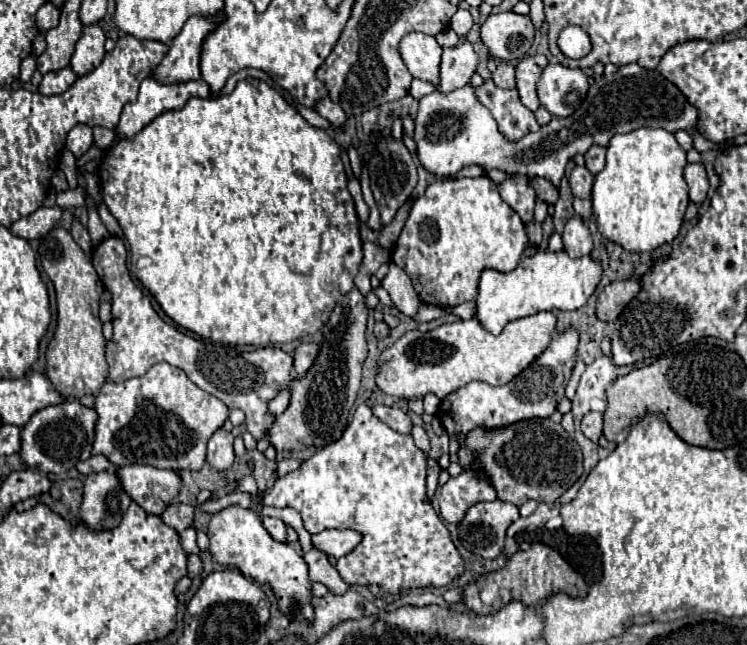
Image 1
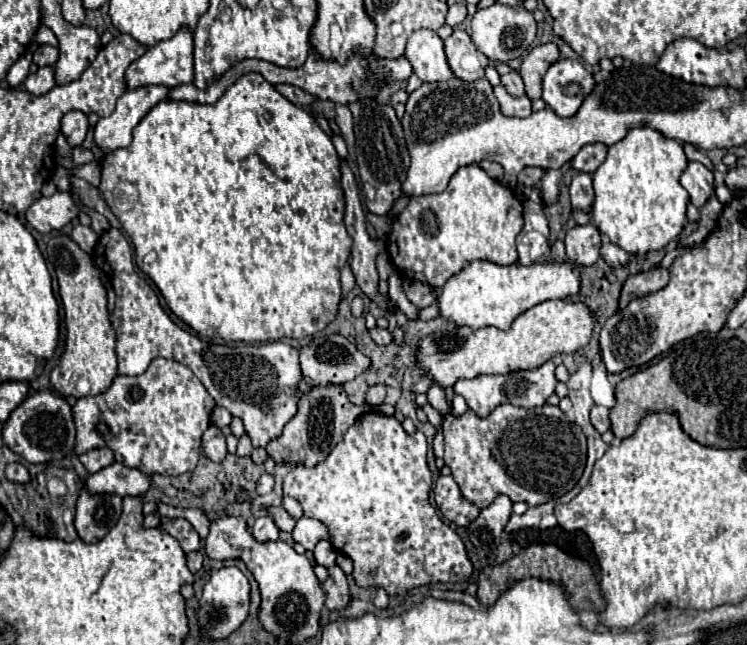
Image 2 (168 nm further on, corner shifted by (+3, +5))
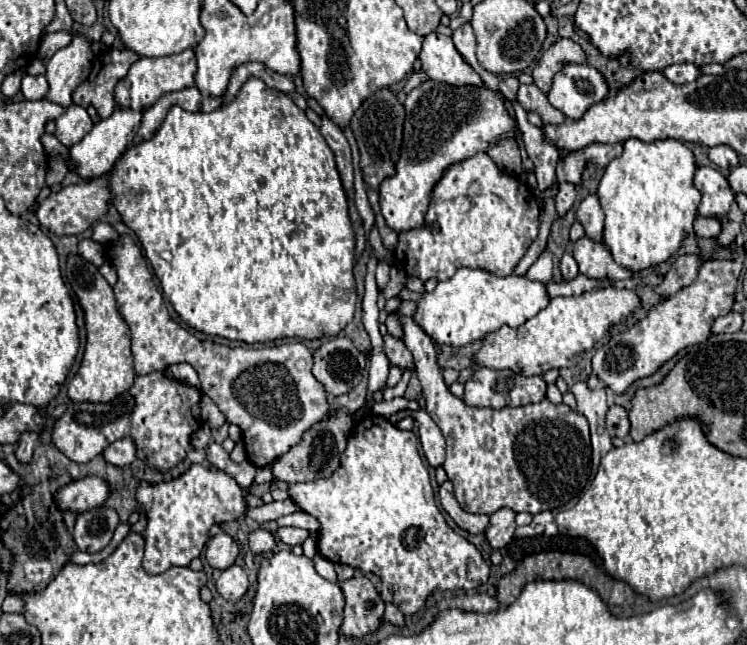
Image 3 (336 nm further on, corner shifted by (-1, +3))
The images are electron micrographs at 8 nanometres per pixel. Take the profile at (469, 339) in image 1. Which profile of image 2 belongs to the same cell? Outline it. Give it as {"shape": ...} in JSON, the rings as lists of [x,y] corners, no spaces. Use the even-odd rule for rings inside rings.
{"shape":[[[546,300],[518,316],[506,332],[490,326],[480,330],[456,326],[426,336],[420,346],[418,366],[426,368],[434,382],[442,388],[454,386],[462,378],[476,378],[480,374],[534,370],[544,362],[552,360],[556,354],[574,354],[576,350],[584,348],[592,338],[594,324],[596,316],[590,312],[588,304],[568,300]]]}

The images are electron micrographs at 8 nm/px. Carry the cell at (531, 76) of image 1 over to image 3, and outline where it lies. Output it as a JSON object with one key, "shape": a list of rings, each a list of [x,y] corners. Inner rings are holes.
{"shape":[[[560,38],[558,42],[554,42],[544,54],[542,58],[538,60],[538,64],[534,66],[532,70],[532,78],[534,78],[534,84],[544,92],[548,94],[550,86],[552,86],[552,78],[556,72],[560,72],[566,64],[572,64],[572,62],[578,62],[578,64],[584,64],[586,62],[586,56],[582,52],[582,48],[568,40],[568,38]]]}

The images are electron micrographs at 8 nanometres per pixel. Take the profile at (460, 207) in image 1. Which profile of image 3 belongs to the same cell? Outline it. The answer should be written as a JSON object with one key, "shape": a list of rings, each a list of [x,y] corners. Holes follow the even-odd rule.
{"shape":[[[478,154],[478,158],[468,158],[462,160],[438,182],[438,186],[432,192],[432,204],[426,212],[426,222],[422,228],[412,228],[406,232],[398,234],[398,246],[396,246],[396,266],[402,268],[408,276],[416,276],[422,282],[434,278],[438,282],[444,282],[454,276],[454,272],[462,266],[466,268],[482,268],[482,270],[494,270],[494,274],[510,274],[520,258],[526,254],[528,246],[536,240],[538,236],[538,220],[540,208],[528,192],[522,182],[514,176],[508,176],[502,172],[488,154]]]}

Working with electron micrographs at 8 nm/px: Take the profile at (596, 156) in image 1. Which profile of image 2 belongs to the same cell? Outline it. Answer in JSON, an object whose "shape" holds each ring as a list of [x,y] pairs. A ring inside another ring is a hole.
{"shape":[[[588,144],[586,148],[582,148],[572,160],[570,160],[570,166],[578,172],[588,172],[592,174],[606,158],[606,152],[608,152],[608,146],[606,144]]]}

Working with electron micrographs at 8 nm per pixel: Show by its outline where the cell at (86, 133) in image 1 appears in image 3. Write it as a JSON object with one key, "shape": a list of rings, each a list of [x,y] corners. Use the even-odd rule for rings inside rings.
{"shape":[[[68,106],[66,114],[62,114],[56,120],[56,132],[54,136],[64,144],[64,146],[74,146],[78,144],[88,132],[92,130],[92,120],[88,112],[82,106]]]}

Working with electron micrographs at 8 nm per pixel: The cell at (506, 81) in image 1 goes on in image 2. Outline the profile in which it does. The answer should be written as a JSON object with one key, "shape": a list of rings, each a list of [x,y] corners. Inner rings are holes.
{"shape":[[[510,72],[510,74],[504,74],[502,76],[502,86],[508,90],[510,96],[524,96],[524,84],[522,84],[522,78],[518,72]]]}

